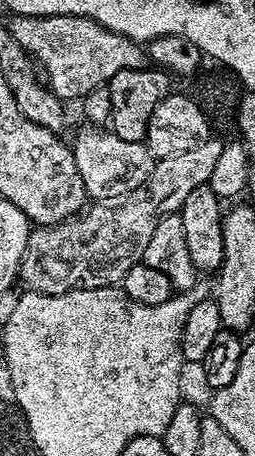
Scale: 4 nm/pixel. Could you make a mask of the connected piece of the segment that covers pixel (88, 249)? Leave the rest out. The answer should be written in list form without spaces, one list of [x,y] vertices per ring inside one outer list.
[[[209,136],[190,148],[190,152],[159,159],[144,184],[125,194],[115,205],[92,204],[79,217],[67,218],[57,226],[33,228],[26,240],[26,252],[22,252],[19,281],[25,282],[33,294],[65,294],[80,287],[86,290],[119,287],[126,272],[144,260],[158,220],[179,212],[186,195],[194,192],[194,188],[208,185],[224,145],[221,139]]]

